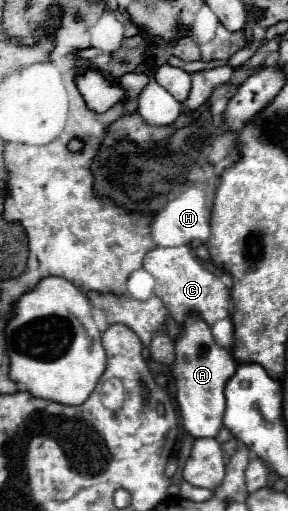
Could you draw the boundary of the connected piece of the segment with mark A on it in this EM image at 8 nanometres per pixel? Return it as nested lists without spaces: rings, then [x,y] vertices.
[[[189,316],[183,324],[183,334],[175,340],[175,364],[171,374],[177,386],[177,404],[183,420],[183,430],[193,438],[215,438],[221,430],[225,412],[225,384],[235,374],[237,362],[231,352],[217,346],[209,324],[199,316]]]

